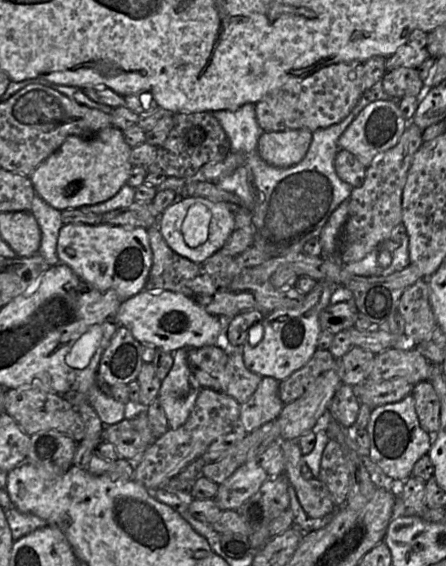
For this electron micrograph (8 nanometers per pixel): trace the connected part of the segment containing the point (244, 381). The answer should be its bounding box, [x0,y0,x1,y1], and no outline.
[223,346,262,404]

